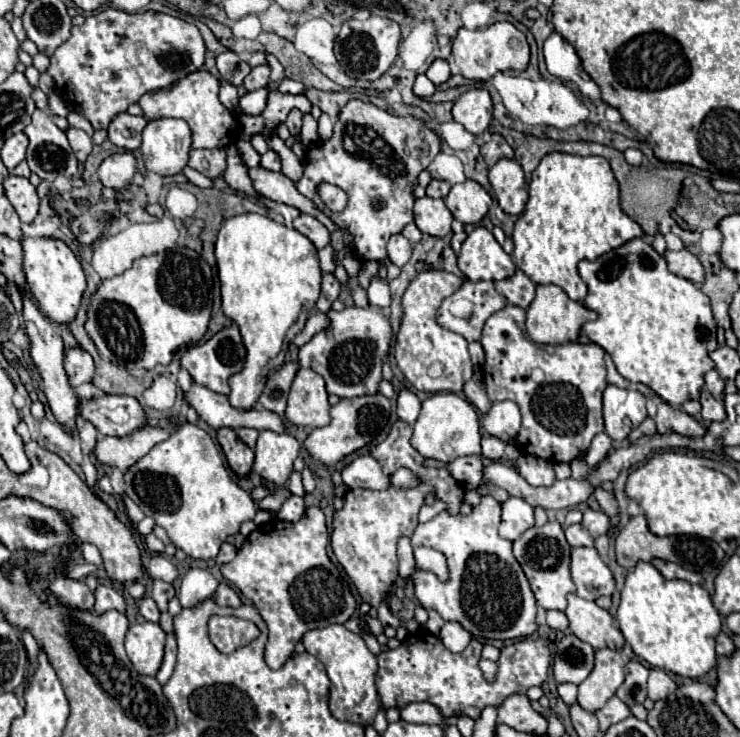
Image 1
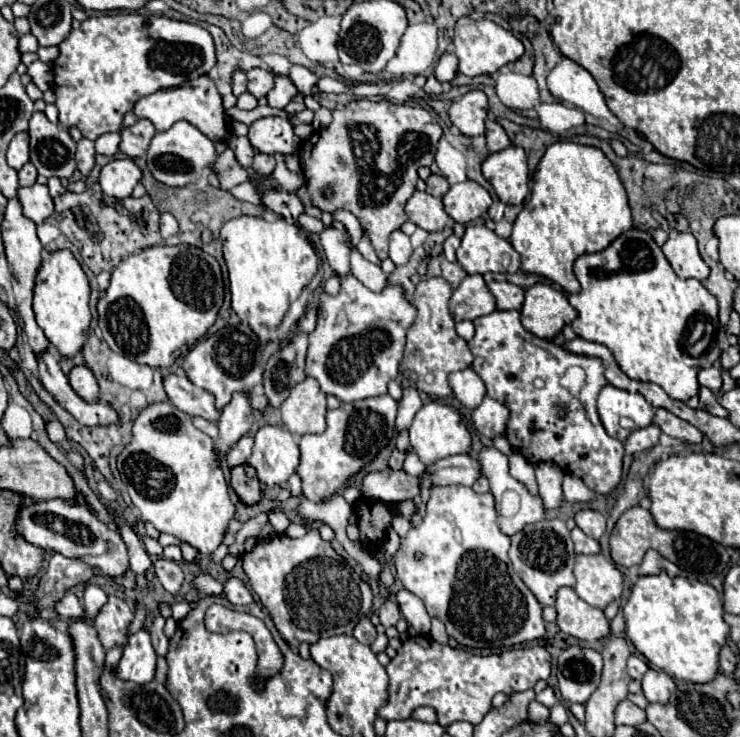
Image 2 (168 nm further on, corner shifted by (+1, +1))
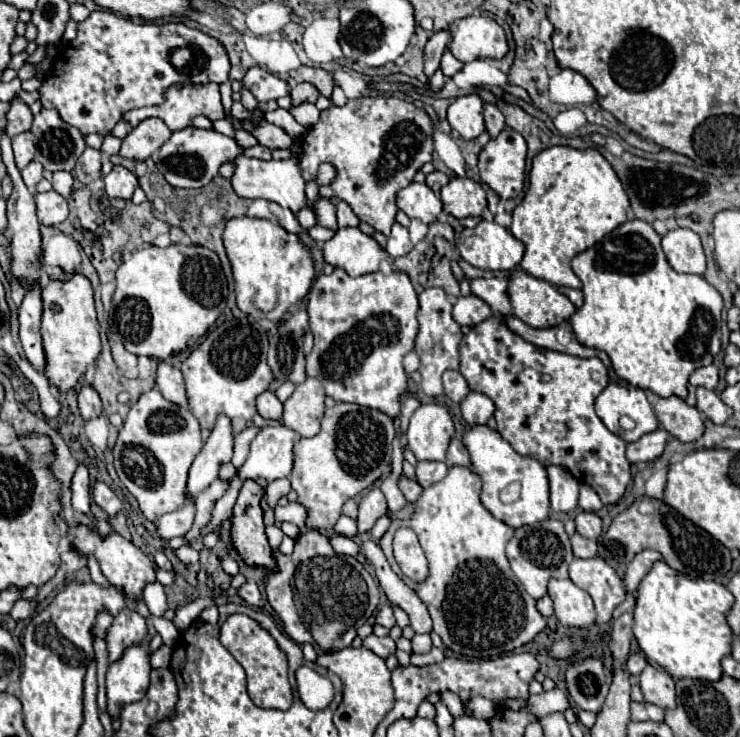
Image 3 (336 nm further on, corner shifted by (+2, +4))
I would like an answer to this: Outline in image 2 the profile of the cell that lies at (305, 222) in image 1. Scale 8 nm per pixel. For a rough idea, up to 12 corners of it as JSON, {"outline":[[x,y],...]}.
{"outline":[[325,228],[321,246],[329,266],[351,272],[351,234]]}

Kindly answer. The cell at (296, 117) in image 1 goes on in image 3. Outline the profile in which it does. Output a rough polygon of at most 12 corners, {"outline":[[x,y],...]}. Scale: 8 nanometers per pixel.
{"outline":[[300,83],[290,91],[292,105],[304,101],[314,103],[318,89],[310,83]]}

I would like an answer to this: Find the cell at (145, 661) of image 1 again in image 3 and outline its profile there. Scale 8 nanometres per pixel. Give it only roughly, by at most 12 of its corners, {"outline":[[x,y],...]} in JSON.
{"outline":[[132,645],[106,673],[108,713],[140,701],[150,655]]}

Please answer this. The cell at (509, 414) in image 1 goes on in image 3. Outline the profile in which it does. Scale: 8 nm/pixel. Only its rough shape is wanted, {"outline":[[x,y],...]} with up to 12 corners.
{"outline":[[470,393],[462,405],[468,425],[486,425],[494,415],[490,397]]}

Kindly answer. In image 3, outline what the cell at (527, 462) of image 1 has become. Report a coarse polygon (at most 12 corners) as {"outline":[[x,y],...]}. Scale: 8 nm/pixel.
{"outline":[[558,465],[546,467],[550,509],[578,505],[578,481]]}

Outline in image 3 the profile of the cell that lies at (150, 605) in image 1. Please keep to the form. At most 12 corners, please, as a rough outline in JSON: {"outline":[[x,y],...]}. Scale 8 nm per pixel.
{"outline":[[168,645],[154,651],[152,667],[168,667]]}

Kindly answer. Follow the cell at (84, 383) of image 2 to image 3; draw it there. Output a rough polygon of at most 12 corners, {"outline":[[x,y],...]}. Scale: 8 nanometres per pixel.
{"outline":[[90,385],[78,391],[78,407],[84,419],[102,413],[98,391]]}

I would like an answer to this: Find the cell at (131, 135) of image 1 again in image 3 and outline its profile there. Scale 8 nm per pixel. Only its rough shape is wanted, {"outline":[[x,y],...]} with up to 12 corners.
{"outline":[[144,119],[122,139],[120,155],[144,161],[172,135]]}

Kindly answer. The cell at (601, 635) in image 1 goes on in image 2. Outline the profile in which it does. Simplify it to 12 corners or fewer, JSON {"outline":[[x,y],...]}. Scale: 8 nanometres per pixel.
{"outline":[[573,588],[555,594],[557,626],[579,640],[609,634],[603,610]]}

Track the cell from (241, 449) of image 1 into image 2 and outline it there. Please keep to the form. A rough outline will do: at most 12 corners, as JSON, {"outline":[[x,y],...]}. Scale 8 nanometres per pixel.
{"outline":[[247,464],[231,470],[241,504],[261,500],[259,480]]}

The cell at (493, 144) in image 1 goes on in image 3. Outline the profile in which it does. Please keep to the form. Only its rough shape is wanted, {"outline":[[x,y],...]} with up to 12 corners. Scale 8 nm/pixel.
{"outline":[[484,105],[486,131],[494,139],[506,125],[496,105]]}

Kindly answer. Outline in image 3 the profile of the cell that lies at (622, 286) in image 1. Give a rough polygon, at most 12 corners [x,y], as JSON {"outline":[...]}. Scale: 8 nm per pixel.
{"outline":[[630,219],[572,259],[576,339],[686,399],[724,301]]}

